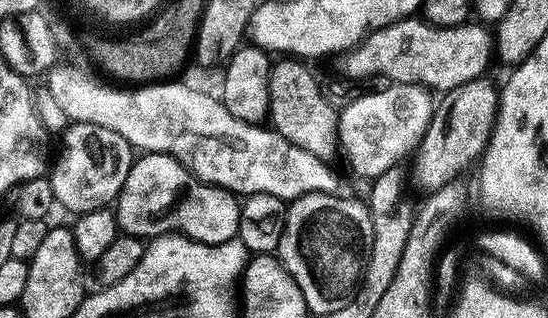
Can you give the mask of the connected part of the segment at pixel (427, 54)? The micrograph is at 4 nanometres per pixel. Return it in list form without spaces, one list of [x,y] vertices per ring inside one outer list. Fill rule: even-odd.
[[[411,16],[379,26],[345,51],[341,73],[359,80],[390,78],[386,80],[394,84],[417,82],[438,92],[451,90],[474,78],[483,77],[490,58],[492,62],[491,31],[482,24],[470,25],[431,26],[421,17]]]

